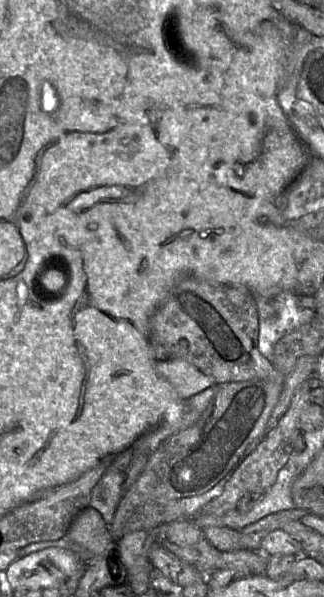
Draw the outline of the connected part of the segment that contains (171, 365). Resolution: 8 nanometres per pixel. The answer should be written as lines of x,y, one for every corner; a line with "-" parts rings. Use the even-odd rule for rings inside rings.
181,358
159,360
155,363
155,369
184,400
216,384
213,377
205,375
193,364

